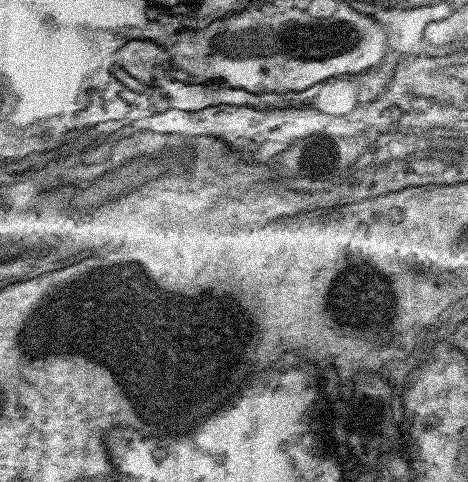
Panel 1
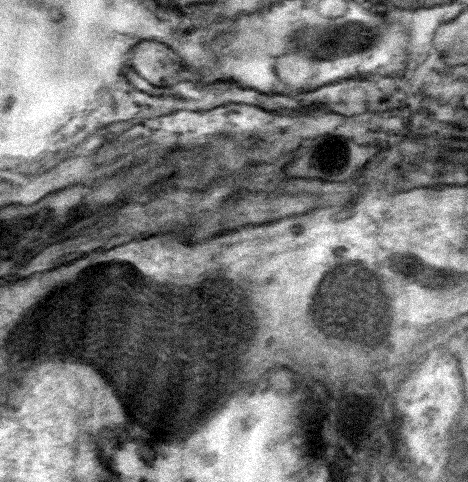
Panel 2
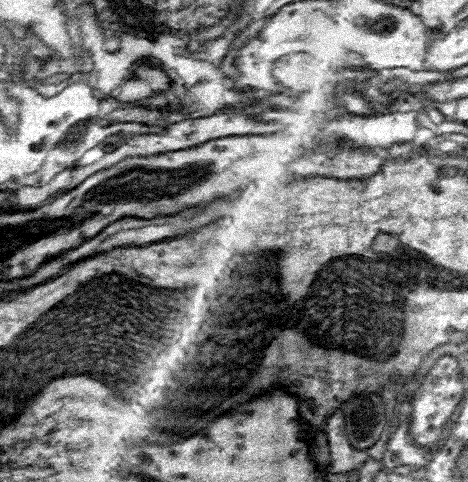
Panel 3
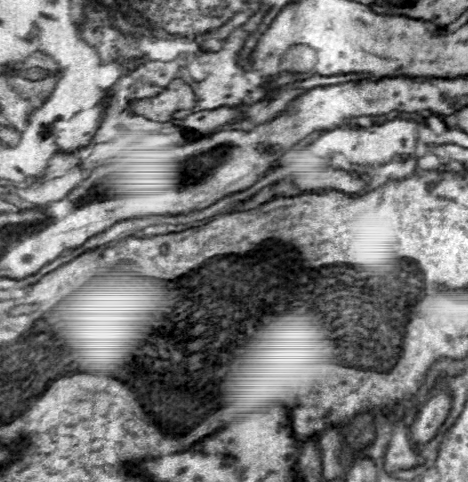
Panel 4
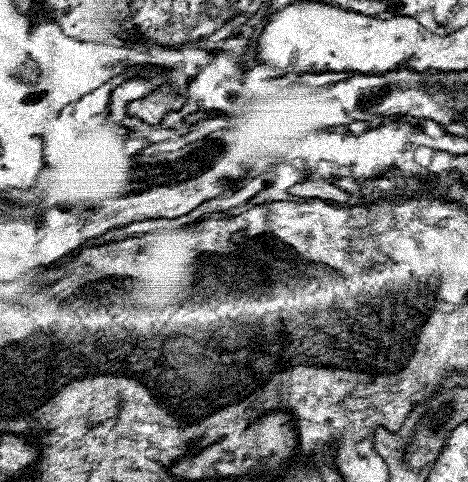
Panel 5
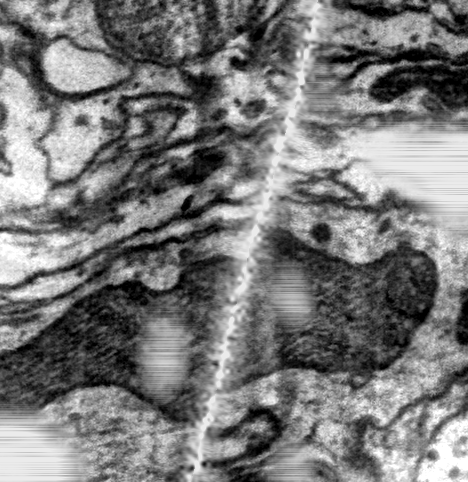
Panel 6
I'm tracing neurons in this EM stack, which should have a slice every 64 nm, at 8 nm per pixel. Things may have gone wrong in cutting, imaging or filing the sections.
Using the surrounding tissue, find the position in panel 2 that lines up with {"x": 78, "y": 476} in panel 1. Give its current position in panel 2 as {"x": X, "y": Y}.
{"x": 68, "y": 476}

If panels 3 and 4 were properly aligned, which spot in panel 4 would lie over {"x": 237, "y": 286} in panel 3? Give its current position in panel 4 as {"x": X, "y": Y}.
{"x": 235, "y": 294}

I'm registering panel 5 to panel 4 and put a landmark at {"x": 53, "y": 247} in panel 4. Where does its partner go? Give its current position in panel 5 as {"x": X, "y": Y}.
{"x": 43, "y": 248}

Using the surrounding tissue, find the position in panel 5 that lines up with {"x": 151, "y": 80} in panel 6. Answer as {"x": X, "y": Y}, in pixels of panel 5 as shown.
{"x": 143, "y": 74}

